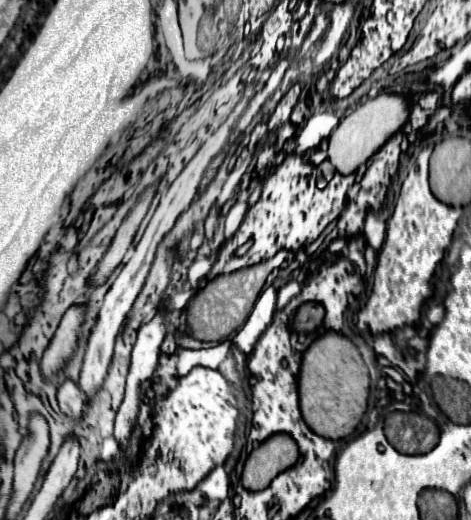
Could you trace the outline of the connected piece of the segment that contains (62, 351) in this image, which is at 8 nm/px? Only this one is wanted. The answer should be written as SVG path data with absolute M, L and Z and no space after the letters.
M72 307L72 311L64 315L48 351L42 357L42 373L46 377L52 377L58 369L62 369L68 357L72 355L82 325L82 317L84 317L84 307Z

